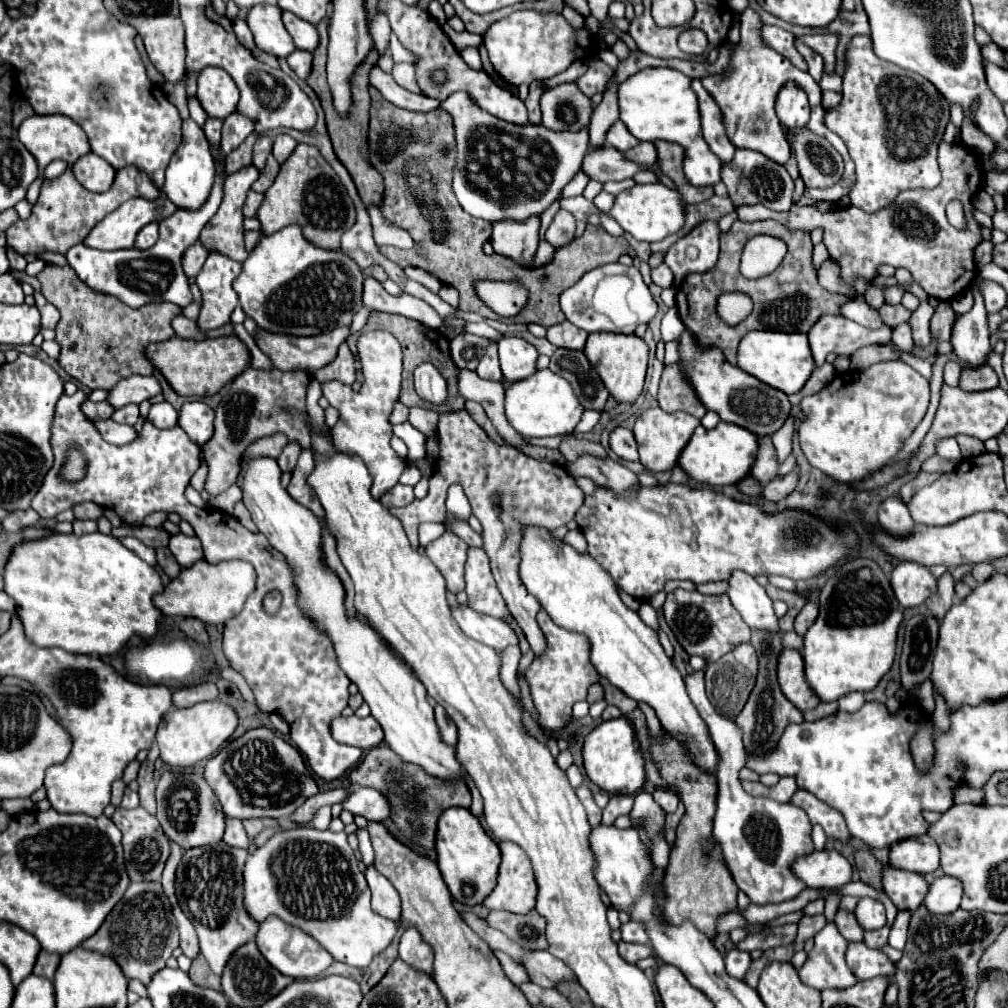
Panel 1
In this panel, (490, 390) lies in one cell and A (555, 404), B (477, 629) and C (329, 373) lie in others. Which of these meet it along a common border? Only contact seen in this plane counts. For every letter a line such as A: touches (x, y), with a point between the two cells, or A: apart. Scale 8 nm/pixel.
A: touches (507, 417)
B: apart
C: apart

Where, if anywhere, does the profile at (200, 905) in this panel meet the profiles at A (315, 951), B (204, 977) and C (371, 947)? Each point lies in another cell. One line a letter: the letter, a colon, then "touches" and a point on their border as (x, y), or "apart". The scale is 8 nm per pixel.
A: touches (256, 932)
B: touches (209, 965)
C: touches (242, 893)

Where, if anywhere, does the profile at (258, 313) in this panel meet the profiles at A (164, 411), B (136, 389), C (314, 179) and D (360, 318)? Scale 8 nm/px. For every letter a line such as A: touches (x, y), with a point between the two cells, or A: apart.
A: apart
B: apart
C: touches (302, 235)
D: touches (355, 313)

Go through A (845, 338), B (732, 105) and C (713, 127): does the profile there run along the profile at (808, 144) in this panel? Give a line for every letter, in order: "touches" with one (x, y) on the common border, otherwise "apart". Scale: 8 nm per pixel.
A: apart
B: touches (787, 140)
C: apart

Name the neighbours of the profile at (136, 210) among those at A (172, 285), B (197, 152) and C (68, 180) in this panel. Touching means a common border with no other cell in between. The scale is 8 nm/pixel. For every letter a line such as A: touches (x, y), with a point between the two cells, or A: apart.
A: touches (106, 250)
B: touches (169, 199)
C: touches (117, 208)

